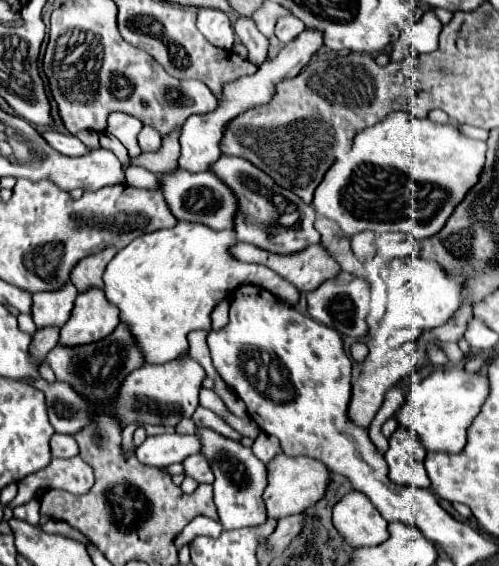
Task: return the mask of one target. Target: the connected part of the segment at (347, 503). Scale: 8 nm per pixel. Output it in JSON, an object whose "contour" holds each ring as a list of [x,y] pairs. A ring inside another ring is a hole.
{"contour":[[[353,490],[333,510],[333,526],[351,548],[377,546],[387,540],[387,522],[363,492]]]}

